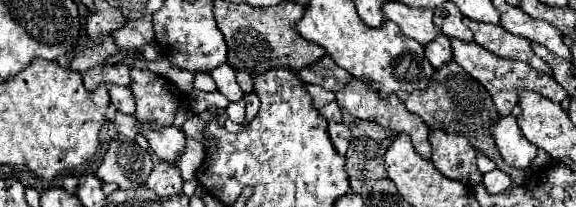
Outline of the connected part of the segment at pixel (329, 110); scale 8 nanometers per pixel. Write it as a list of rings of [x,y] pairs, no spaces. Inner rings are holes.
[[[336,102],[326,104],[326,106],[320,110],[320,114],[322,114],[322,118],[326,118],[328,122],[330,122],[330,120],[332,120],[332,122],[340,122],[340,120],[342,120],[342,116],[340,116],[340,108],[338,108]]]

